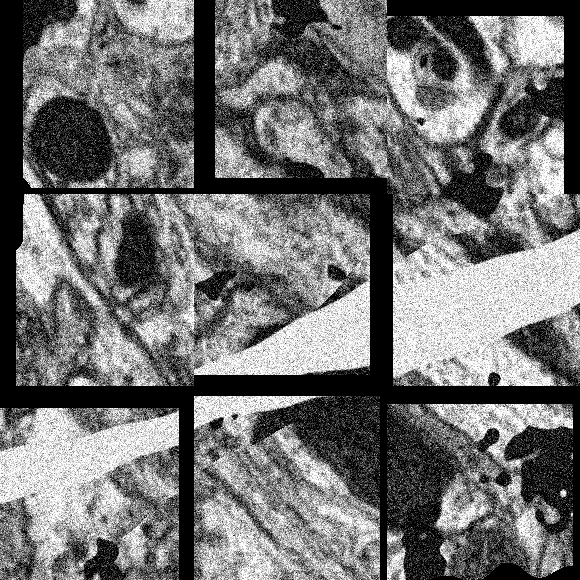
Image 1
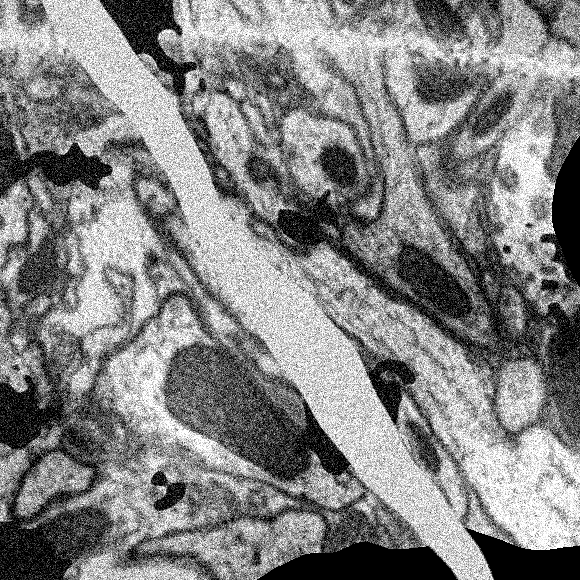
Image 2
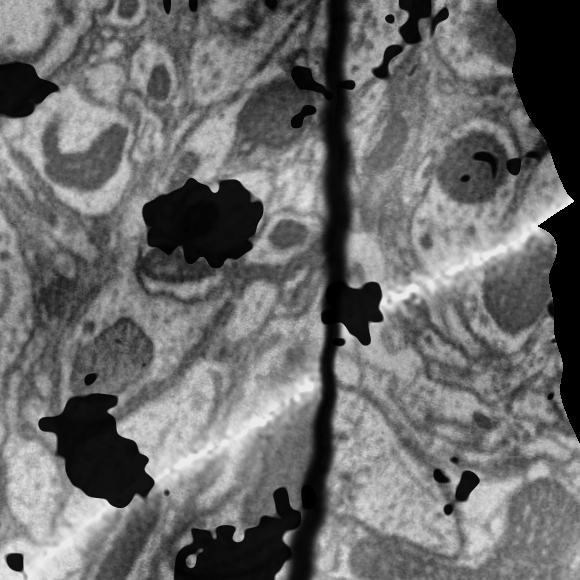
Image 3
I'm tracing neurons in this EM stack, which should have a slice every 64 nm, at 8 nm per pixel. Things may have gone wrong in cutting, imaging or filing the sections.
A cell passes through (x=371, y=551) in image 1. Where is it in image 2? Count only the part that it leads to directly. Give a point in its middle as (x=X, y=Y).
(x=279, y=559)

